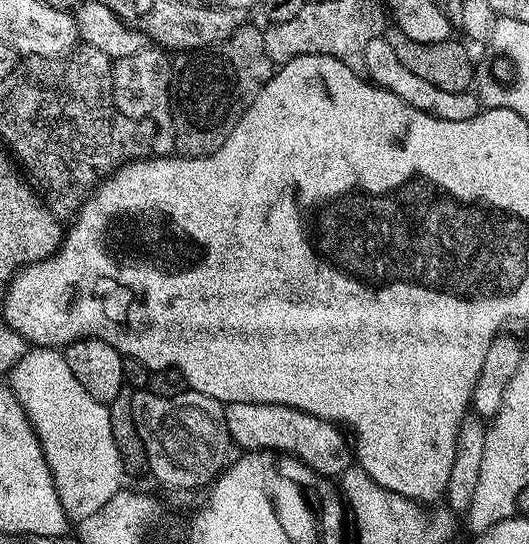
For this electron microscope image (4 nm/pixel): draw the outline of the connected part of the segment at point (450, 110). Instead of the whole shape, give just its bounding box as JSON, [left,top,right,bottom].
[363,36,483,123]

